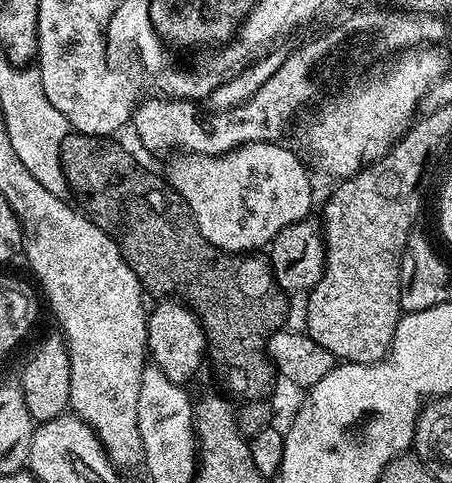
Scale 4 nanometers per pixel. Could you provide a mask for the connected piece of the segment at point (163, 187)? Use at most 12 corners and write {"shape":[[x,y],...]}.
{"shape":[[68,133],[74,201],[148,295],[198,316],[222,389],[270,399],[289,297],[166,177]]}

